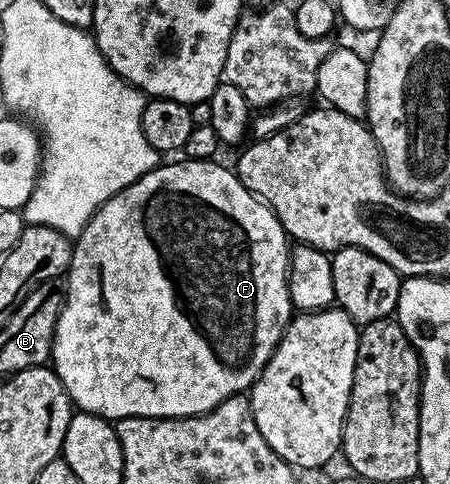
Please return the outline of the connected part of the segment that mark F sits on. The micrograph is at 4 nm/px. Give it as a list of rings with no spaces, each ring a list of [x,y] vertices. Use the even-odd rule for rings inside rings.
[[[183,158],[180,164],[160,163],[158,168],[155,168],[152,172],[145,174],[141,178],[137,178],[137,182],[125,186],[125,190],[121,190],[116,196],[105,201],[105,203],[95,211],[91,221],[83,227],[83,233],[74,241],[71,249],[71,267],[68,268],[65,273],[67,297],[63,303],[61,314],[57,318],[49,364],[61,378],[68,398],[71,399],[72,405],[74,405],[78,411],[92,412],[95,416],[103,416],[112,422],[124,420],[127,416],[154,416],[156,418],[200,416],[202,412],[212,412],[221,402],[225,402],[225,398],[246,393],[251,385],[254,384],[256,378],[261,374],[261,370],[265,370],[265,366],[269,362],[273,350],[279,344],[279,340],[283,337],[283,332],[287,329],[287,324],[293,315],[293,305],[289,298],[289,286],[287,285],[287,274],[291,266],[289,237],[287,233],[283,231],[281,222],[276,218],[275,213],[271,211],[271,207],[264,204],[258,196],[254,196],[253,193],[241,183],[239,177],[235,175],[230,167],[222,168],[221,165],[215,163],[216,161],[214,159],[193,160],[190,158]]]

